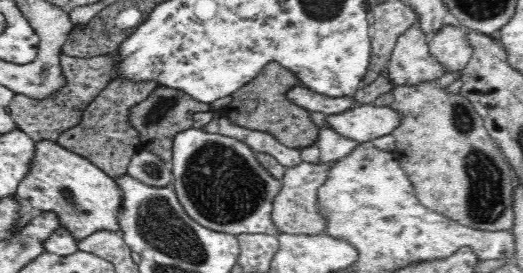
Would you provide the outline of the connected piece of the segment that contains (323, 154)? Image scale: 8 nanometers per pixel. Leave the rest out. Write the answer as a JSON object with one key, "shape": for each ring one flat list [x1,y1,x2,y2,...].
{"shape":[[310,112,310,114,312,121,319,129,317,146,320,152,320,154,318,154,320,164,328,164,330,161,339,161,358,146,358,141,346,138,332,129,332,127,328,125,326,115,318,112]]}

